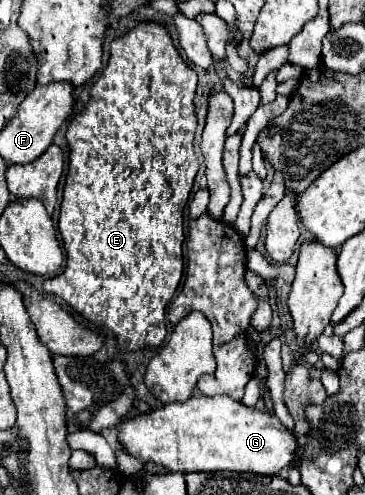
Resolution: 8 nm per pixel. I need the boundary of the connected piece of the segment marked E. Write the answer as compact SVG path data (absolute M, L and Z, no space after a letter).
M140 22L136 28L126 32L124 36L112 40L110 44L110 60L108 66L102 70L98 80L94 82L90 90L88 104L70 120L70 126L66 130L66 140L70 148L70 164L64 184L64 198L60 208L60 234L62 242L68 254L66 270L60 276L44 280L44 290L48 294L60 296L64 302L68 302L78 314L82 314L88 322L110 328L118 340L118 348L122 350L138 350L142 346L160 346L166 336L166 324L164 314L166 306L172 300L178 284L184 274L183 243L185 241L184 226L182 226L182 210L185 210L196 172L198 172L198 158L192 148L194 132L196 132L196 110L194 110L194 94L196 94L198 76L196 72L182 60L176 46L172 44L170 32L160 22Z

